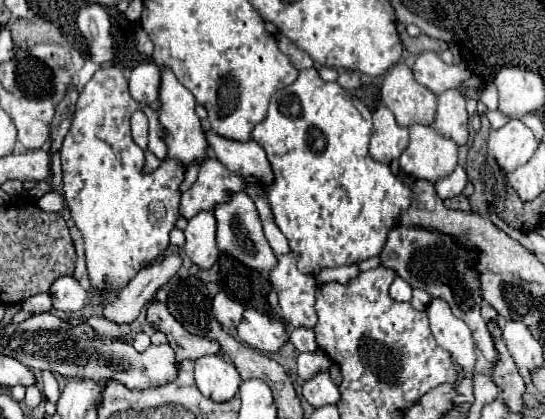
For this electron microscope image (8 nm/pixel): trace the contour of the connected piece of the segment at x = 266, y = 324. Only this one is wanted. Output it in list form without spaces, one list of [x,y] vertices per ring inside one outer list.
[[[254,308],[244,310],[236,332],[242,342],[260,352],[278,352],[280,346],[288,340],[288,332],[278,320],[272,320],[266,314],[256,312]]]

